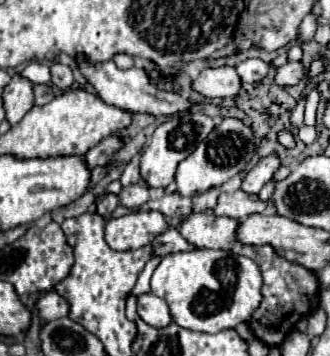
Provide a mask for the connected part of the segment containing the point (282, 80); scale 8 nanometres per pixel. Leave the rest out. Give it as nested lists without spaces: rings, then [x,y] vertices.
[[[292,61],[292,63],[286,63],[276,69],[274,83],[280,87],[290,87],[290,85],[300,83],[300,79],[304,79],[304,73],[306,73],[304,65],[300,61]]]

